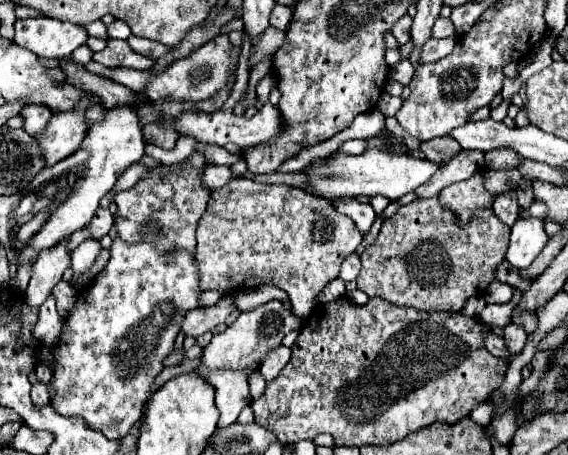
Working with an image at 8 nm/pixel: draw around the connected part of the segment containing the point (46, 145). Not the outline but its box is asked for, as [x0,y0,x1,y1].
[36,94,100,166]

